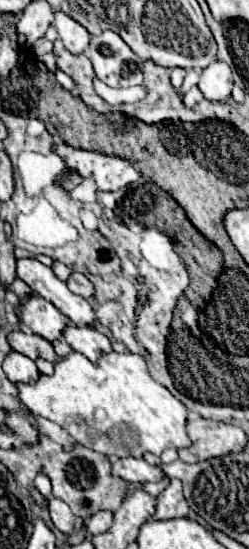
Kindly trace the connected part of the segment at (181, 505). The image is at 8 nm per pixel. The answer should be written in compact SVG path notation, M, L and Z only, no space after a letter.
M171 480L169 488L165 488L159 496L157 496L157 510L155 516L157 520L167 520L167 518L183 518L189 512L189 504L183 498L181 492L181 482L179 480Z

